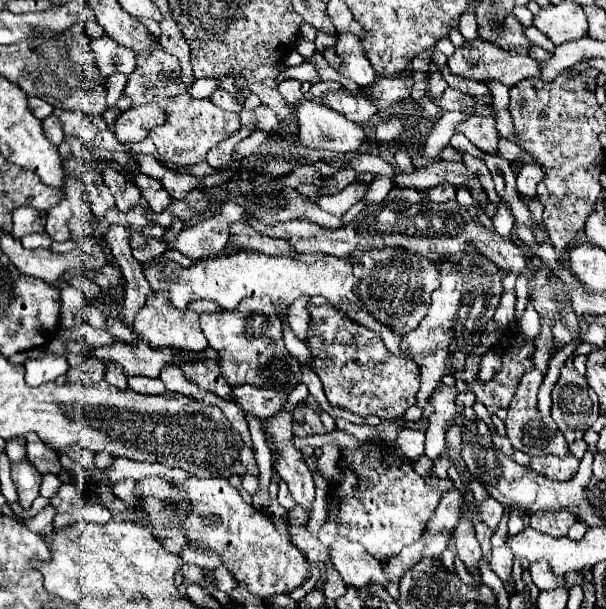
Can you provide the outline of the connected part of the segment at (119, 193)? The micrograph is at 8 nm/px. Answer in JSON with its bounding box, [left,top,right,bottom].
[104,167,142,213]

